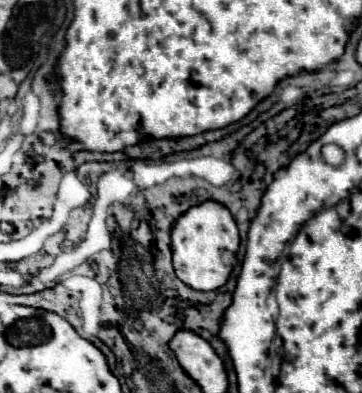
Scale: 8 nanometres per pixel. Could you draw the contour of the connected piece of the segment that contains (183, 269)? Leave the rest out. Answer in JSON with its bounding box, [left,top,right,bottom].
[172,202,240,292]

